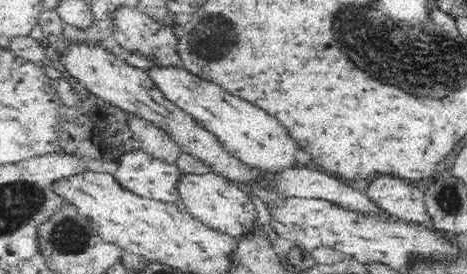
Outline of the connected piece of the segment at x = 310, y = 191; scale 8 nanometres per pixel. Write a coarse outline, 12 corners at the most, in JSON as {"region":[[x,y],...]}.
{"region":[[321,168],[276,173],[287,197],[333,202],[356,212],[379,212],[361,190]]}

